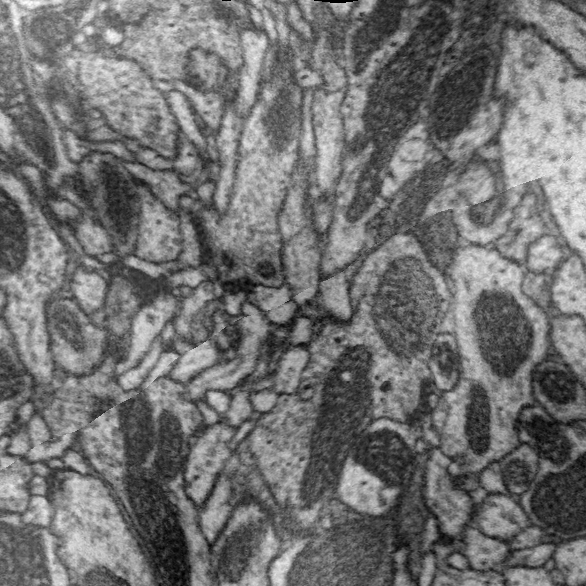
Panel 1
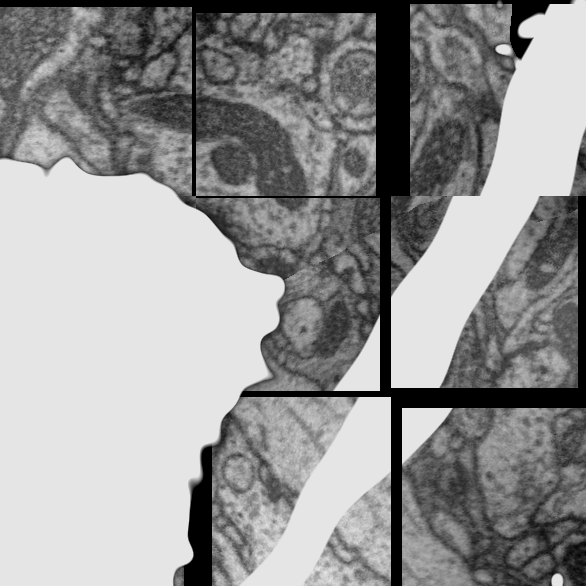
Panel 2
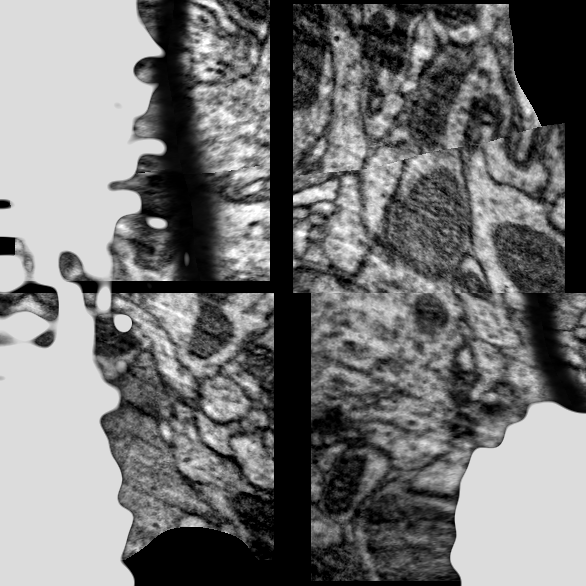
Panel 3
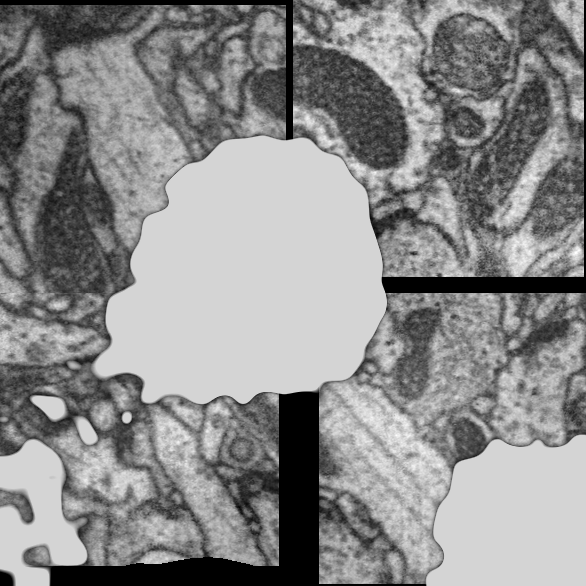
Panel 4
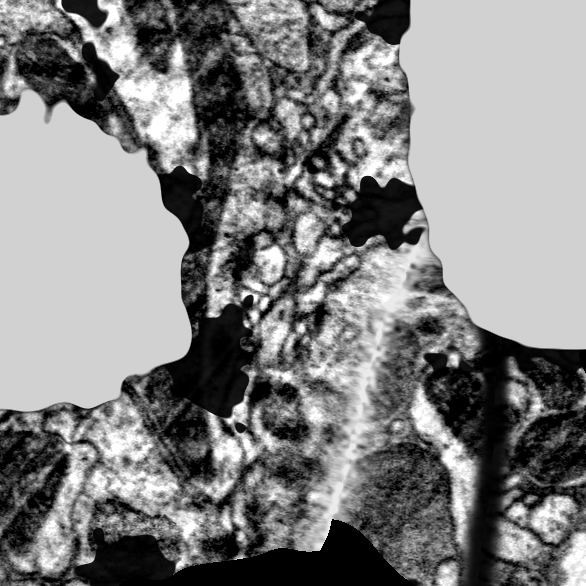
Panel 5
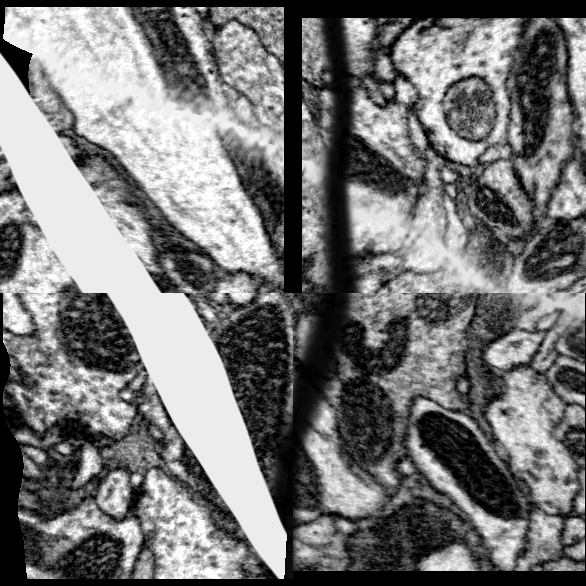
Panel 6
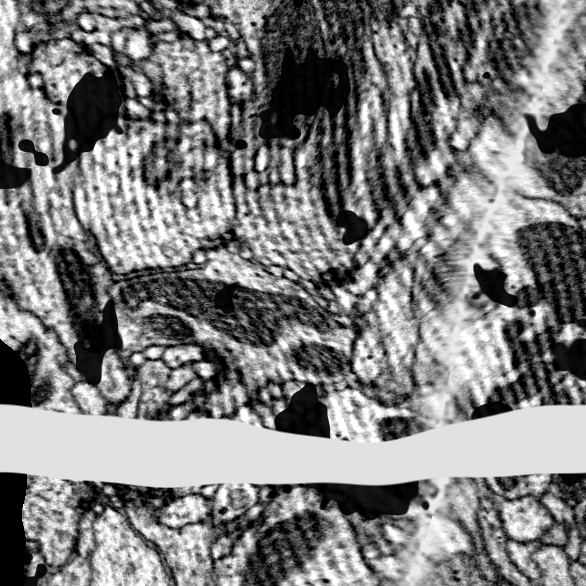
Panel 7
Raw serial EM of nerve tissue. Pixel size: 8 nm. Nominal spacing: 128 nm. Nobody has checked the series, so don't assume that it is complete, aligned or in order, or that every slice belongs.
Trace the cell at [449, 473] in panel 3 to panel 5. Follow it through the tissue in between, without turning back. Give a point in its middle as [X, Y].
[64, 422]

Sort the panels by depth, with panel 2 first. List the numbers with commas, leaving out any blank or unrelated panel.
2, 4, 6, 5, 1, 3, 7

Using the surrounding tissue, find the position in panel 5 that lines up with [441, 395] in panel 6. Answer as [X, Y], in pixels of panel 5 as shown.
[471, 358]

